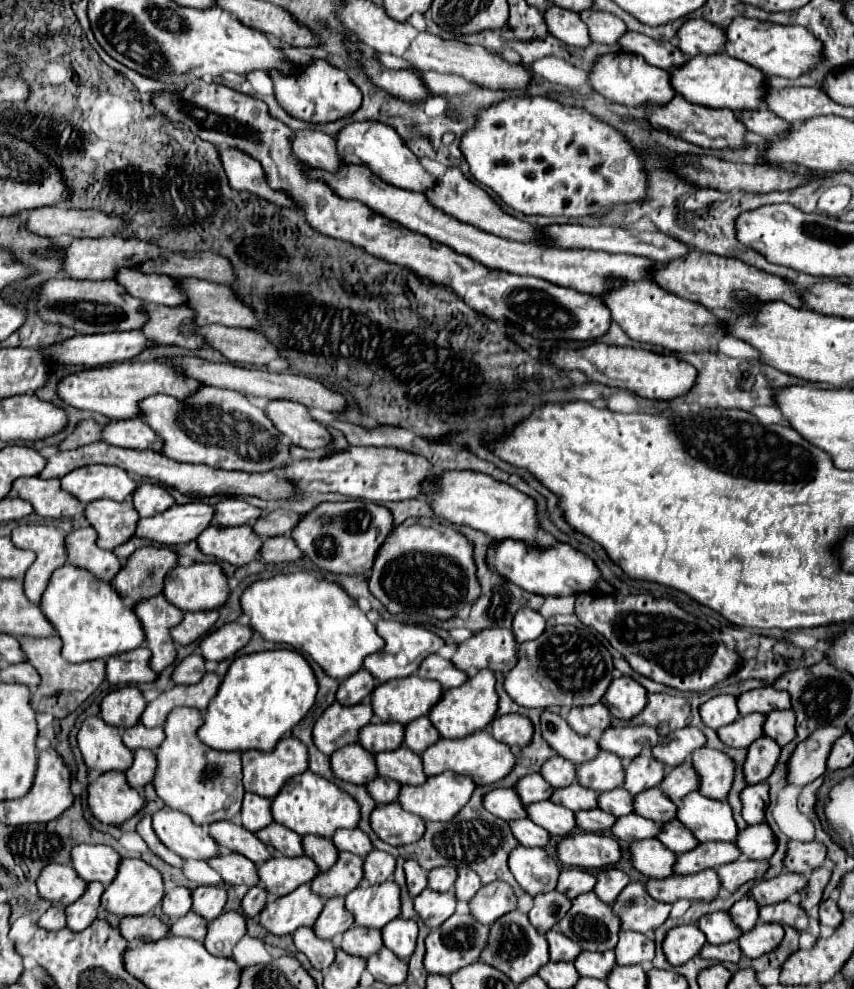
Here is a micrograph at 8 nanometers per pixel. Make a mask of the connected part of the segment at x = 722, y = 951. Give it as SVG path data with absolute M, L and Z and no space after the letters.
M730 941L730 943L724 943L724 945L710 945L710 943L706 943L700 949L700 957L722 961L722 963L726 963L726 961L736 963L742 957L742 951L738 949L736 941Z

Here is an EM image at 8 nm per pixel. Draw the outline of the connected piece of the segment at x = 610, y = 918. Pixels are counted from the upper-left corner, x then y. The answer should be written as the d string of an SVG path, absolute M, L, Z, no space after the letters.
M590 891L572 899L570 911L556 923L558 931L586 951L614 949L618 941L618 919L610 907Z

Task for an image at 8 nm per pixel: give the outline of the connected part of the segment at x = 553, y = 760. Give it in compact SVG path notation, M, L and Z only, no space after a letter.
M556 755L556 757L550 757L548 761L542 763L540 775L546 781L550 781L552 787L566 787L566 785L574 783L574 769L576 769L574 763Z

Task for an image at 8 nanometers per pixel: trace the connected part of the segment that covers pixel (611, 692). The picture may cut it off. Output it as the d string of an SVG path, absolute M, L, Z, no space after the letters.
M618 677L612 679L608 691L602 697L608 711L618 719L632 719L636 717L646 705L646 689L636 683L632 677Z

